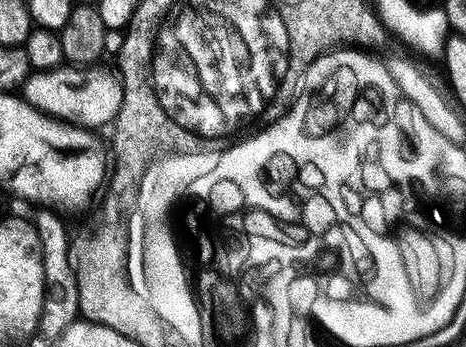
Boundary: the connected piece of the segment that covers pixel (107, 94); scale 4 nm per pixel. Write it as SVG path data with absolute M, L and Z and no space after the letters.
M63 66L47 72L31 71L20 89L22 99L28 101L53 120L75 124L77 128L99 130L113 125L122 105L122 81L103 66Z

